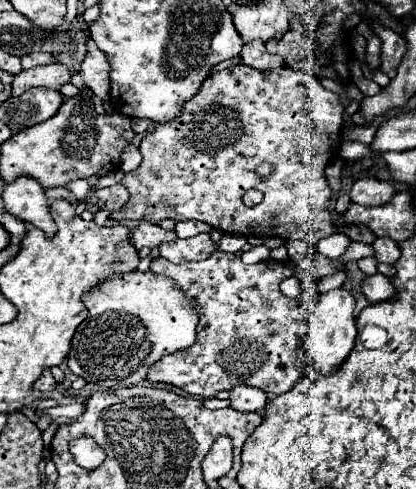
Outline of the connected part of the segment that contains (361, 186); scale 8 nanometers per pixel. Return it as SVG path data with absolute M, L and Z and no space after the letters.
M359 178L355 180L351 192L351 202L361 206L383 206L389 204L395 196L395 188L389 182L377 178Z

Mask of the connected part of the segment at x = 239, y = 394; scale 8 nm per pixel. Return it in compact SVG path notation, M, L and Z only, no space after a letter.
M241 384L239 388L231 390L231 408L239 412L257 412L267 406L267 394L259 388L251 388Z

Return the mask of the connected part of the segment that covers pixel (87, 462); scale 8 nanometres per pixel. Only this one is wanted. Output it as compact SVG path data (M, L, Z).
M81 436L77 440L71 440L69 452L73 454L73 460L85 470L95 470L107 456L105 450L101 446L97 446L97 442L89 436Z

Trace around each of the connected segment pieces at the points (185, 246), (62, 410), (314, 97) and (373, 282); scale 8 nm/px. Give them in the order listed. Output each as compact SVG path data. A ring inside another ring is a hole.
M209 234L191 236L185 240L175 240L159 246L163 258L171 262L193 262L193 260L207 260L217 250L217 244L211 240Z
M75 402L75 404L69 404L69 406L57 406L57 408L45 410L41 414L35 414L35 418L41 418L41 416L51 416L51 418L69 416L69 418L77 418L77 416L83 414L83 410L85 410L85 404L83 402Z
M233 66L229 70L221 70L221 72L215 72L211 74L197 96L193 96L191 102L187 102L187 108L183 108L183 116L179 116L179 120L173 120L171 124L157 124L153 130L149 130L145 134L145 138L141 140L141 156L143 156L143 162L137 170L129 172L123 176L123 184L127 186L131 198L129 202L123 206L121 210L121 216L111 216L113 220L121 222L121 220L145 220L149 224L159 224L161 220L165 218L171 218L175 222L181 222L181 220L199 220L199 222L205 222L209 224L211 228L215 230L221 230L225 234L243 234L243 236L263 236L263 238L271 238L271 236L279 236L279 238L285 238L285 240L295 240L295 238L301 238L305 242L309 242L311 246L315 246L317 250L317 244L321 238L327 238L331 234L345 234L349 240L353 242L363 242L363 244L373 244L375 240L375 234L365 228L365 226L357 226L357 224L351 224L349 228L347 226L337 226L335 220L331 218L331 212L329 212L329 196L331 196L331 188L325 180L325 168L329 164L329 158L331 154L337 150L337 146L341 144L341 138L339 138L339 128L343 128L343 104L339 102L339 96L335 92L329 92L325 90L319 80L315 76L311 76L309 72L305 70L293 70L293 68L277 68L277 70L271 70L271 72L259 72L259 70L249 70L247 66ZM261 162L271 162L275 164L275 172L273 176L261 180L257 174L255 174L255 168L261 164ZM249 188L257 188L265 194L263 202L259 206L253 206L253 208L247 208L243 204L243 194L249 190Z
M373 274L373 276L365 278L365 282L361 284L361 290L371 304L395 298L395 288L393 288L391 280L385 278L383 274Z

